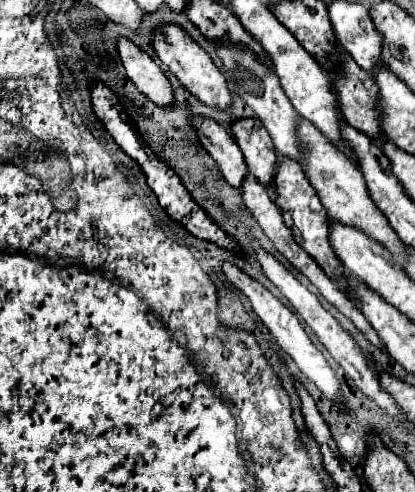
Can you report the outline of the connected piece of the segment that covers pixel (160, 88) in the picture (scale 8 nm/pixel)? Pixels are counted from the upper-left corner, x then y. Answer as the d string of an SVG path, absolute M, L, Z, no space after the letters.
M120 39L118 55L122 59L128 79L136 85L142 95L146 95L152 103L160 107L170 107L174 103L174 89L170 81L148 53L138 49L128 39Z

